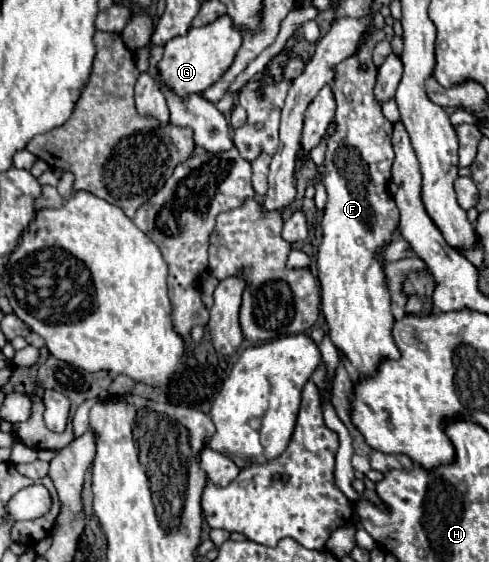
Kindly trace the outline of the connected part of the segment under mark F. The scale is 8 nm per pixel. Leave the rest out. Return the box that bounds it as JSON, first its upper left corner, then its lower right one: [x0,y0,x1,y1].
[318,22,400,376]

